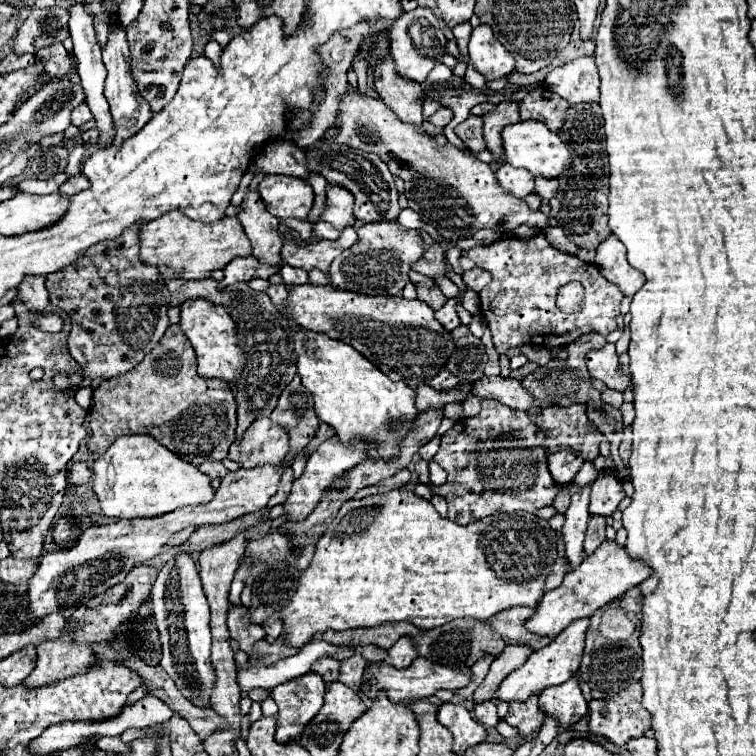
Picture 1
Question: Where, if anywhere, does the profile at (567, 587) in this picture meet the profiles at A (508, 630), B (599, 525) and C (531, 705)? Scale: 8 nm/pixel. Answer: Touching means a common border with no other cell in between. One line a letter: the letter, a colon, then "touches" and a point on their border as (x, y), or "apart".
A: touches (530, 630)
B: touches (595, 549)
C: apart

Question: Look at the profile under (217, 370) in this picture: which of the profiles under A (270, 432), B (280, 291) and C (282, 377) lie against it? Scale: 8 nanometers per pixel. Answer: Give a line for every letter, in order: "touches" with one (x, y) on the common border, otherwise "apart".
A: apart
B: apart
C: touches (234, 323)

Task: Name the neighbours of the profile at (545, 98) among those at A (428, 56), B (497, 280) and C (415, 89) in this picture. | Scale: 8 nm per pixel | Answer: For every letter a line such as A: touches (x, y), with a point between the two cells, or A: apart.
A: apart
B: apart
C: apart

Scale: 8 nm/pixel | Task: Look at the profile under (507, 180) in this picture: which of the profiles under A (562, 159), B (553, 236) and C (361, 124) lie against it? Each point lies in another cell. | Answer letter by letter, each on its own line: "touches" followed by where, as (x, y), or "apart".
A: touches (521, 168)
B: apart
C: touches (503, 187)

